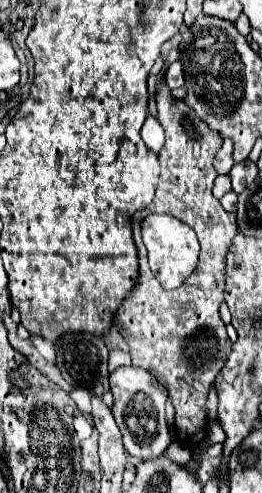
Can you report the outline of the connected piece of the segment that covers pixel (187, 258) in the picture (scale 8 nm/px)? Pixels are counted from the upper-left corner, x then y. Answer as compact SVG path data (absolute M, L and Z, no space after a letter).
M148 215L140 221L140 229L154 277L164 289L180 287L197 267L200 244L195 231L172 215Z

